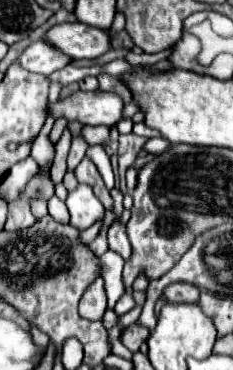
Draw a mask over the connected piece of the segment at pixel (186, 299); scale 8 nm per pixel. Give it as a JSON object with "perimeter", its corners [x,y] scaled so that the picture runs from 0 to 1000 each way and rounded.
{"perimeter":[[[747,765],[704,781],[704,803],[738,819],[833,819],[858,803],[858,781],[824,765]]]}

